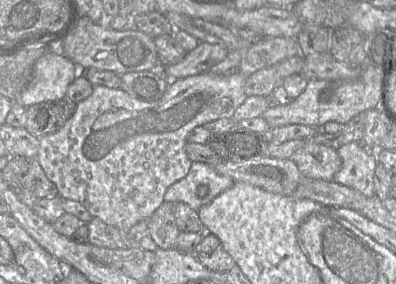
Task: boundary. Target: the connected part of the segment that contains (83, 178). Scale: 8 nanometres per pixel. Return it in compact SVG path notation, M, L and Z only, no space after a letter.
M203 72L197 75L188 76L181 79L168 79L168 87L163 96L153 102L143 101L130 96L121 88L109 88L106 86L95 86L89 97L77 103L77 108L72 117L58 131L40 138L37 160L39 161L45 175L52 181L58 189L62 199L74 200L82 204L94 218L99 218L108 225L115 226L122 231L127 231L139 221L148 219L153 212L164 202L166 190L175 182L184 178L191 167L192 161L186 153L187 136L191 130L197 126L221 119L232 118L234 111L247 98L245 93L246 77L237 72L228 76L215 75L210 72Z

